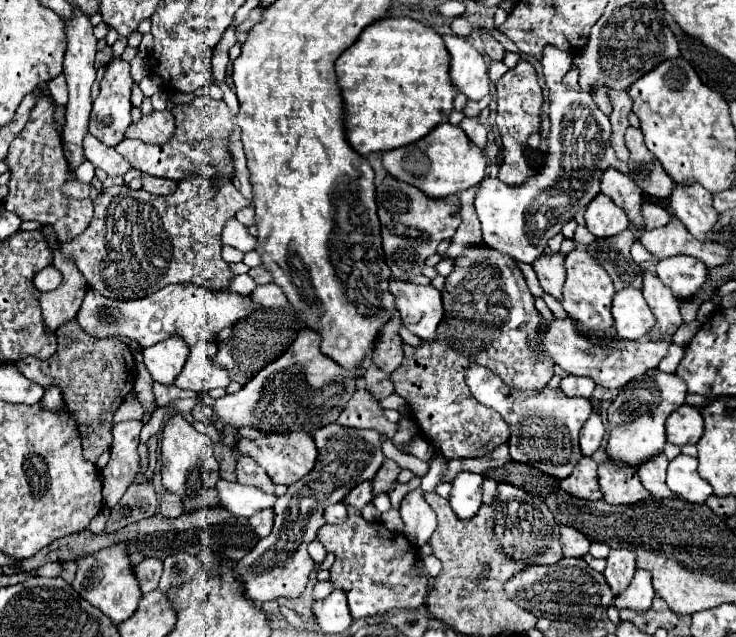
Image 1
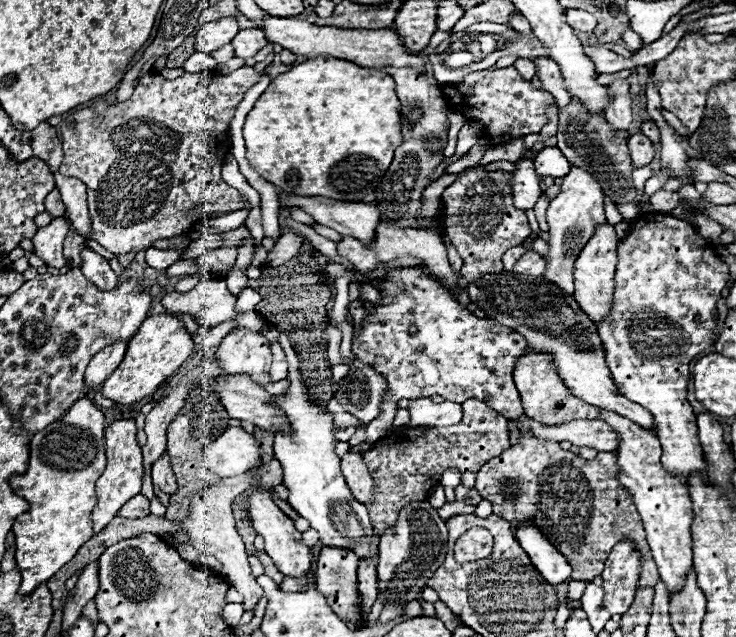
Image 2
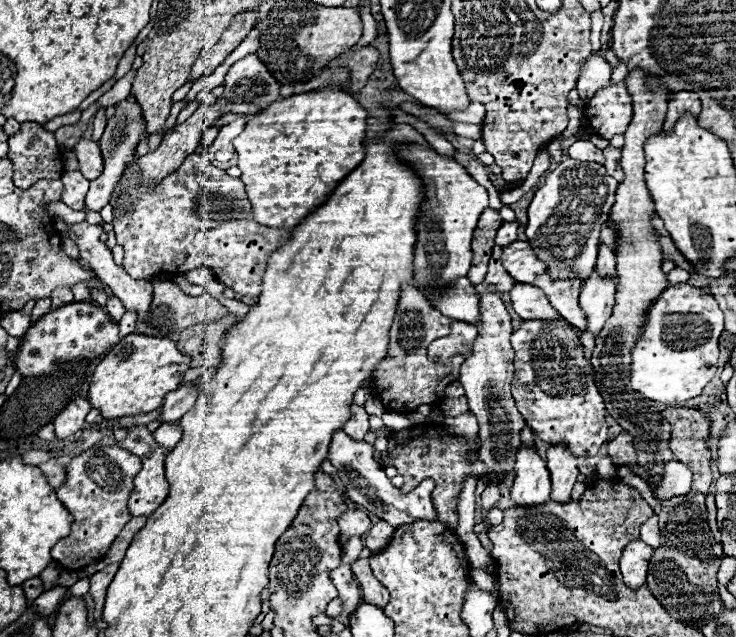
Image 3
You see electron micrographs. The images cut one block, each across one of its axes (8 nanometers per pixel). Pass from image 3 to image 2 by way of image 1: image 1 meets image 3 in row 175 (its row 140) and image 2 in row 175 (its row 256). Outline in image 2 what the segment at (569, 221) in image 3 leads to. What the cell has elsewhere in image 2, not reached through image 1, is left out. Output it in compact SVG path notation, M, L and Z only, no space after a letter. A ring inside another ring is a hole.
M520 158L516 162L518 170L512 172L512 196L514 196L514 206L520 210L534 208L538 198L542 196L542 186L540 186L540 176L534 172L534 164L528 158Z

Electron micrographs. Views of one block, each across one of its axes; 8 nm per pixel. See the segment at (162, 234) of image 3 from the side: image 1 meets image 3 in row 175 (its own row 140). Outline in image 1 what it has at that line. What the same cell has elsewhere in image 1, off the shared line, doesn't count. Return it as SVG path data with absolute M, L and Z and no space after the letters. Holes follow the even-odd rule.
M208 94L198 96L190 104L180 104L172 112L176 116L176 134L162 146L156 144L144 144L140 140L122 140L116 146L116 152L122 154L132 168L138 168L144 174L150 176L160 176L160 178L170 178L170 180L182 180L192 174L202 174L206 178L230 172L234 172L232 164L232 154L228 146L228 134L232 130L232 116L228 112L228 106L224 100L214 100Z

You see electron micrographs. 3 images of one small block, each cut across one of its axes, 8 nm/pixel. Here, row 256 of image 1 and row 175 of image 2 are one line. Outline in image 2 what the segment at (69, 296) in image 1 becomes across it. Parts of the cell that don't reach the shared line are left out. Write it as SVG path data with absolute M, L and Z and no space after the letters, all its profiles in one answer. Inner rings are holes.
M54 172L56 178L56 188L62 194L62 200L66 204L66 212L72 220L72 226L78 234L82 234L84 238L90 236L90 214L88 214L88 206L86 206L86 186L78 180L78 178L70 178L70 176L62 176L60 172Z

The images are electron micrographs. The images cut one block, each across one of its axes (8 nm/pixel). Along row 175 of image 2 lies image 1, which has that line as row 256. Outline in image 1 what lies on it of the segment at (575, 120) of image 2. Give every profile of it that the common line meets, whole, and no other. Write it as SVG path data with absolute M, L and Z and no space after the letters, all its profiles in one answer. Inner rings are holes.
M624 230L622 234L600 238L596 246L590 246L590 254L594 260L610 274L614 288L642 288L642 272L640 266L630 256L630 246L636 240L632 230Z

